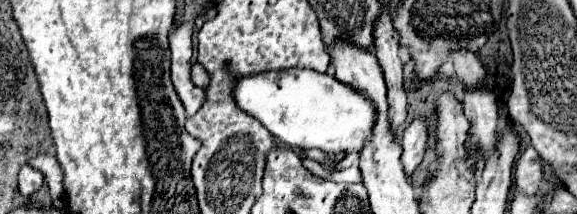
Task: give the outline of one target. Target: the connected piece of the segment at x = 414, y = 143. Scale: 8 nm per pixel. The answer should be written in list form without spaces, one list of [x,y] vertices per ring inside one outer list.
[[[416,117],[402,135],[402,165],[406,175],[410,177],[414,169],[422,163],[428,143],[428,121],[424,117]]]

